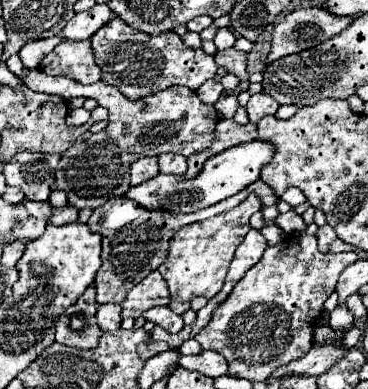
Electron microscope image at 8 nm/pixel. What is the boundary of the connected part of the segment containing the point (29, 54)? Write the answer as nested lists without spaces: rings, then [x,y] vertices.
[[[57,35],[57,37],[49,37],[49,39],[39,39],[39,41],[25,43],[25,45],[21,47],[21,51],[19,51],[19,57],[21,57],[23,65],[29,67],[29,69],[39,67],[41,59],[43,59],[47,53],[51,53],[53,47],[55,47],[59,41],[61,41],[61,37]]]

